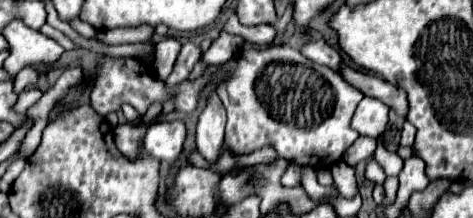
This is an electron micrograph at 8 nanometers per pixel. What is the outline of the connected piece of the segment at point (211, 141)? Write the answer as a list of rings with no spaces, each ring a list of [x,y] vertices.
[[[212,93],[208,97],[208,103],[204,111],[198,117],[196,125],[196,147],[202,153],[202,157],[208,163],[216,163],[220,157],[220,147],[222,147],[225,137],[226,110],[220,103],[218,95]]]

